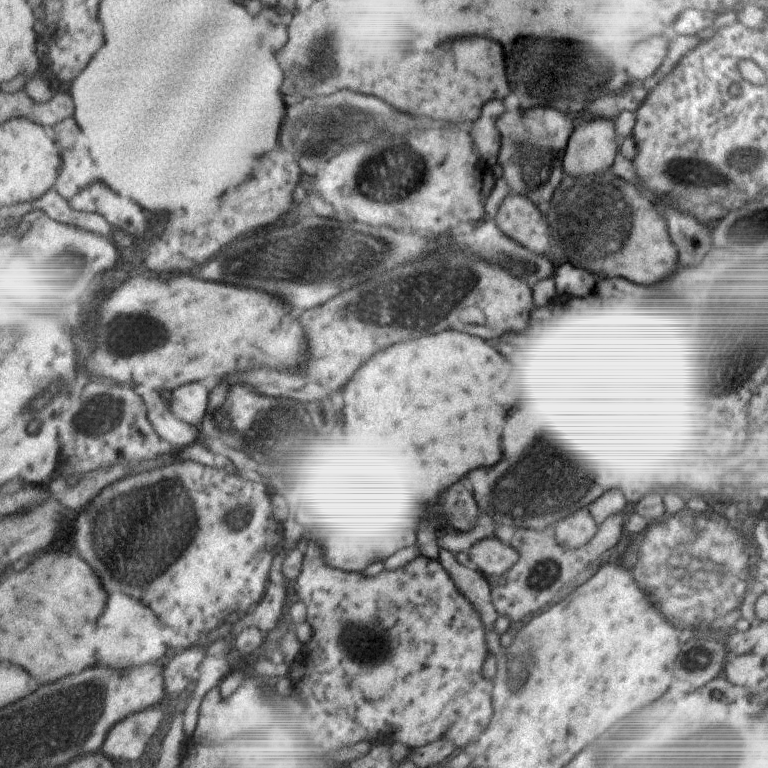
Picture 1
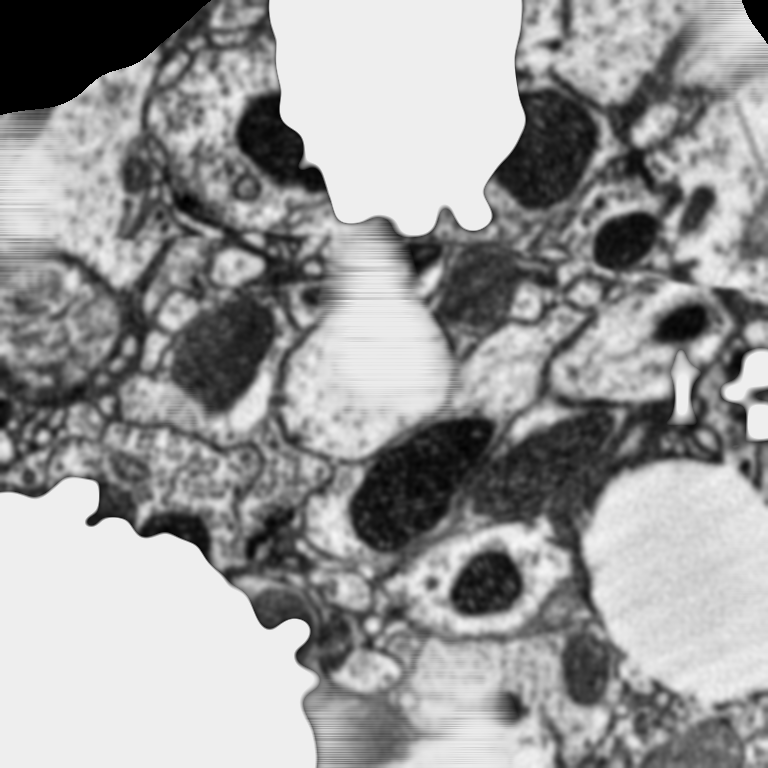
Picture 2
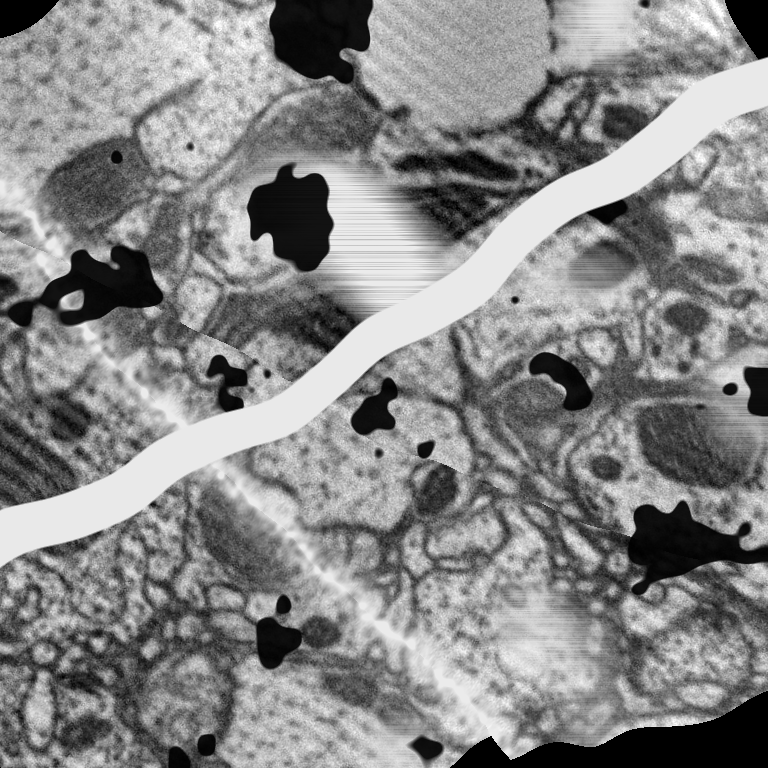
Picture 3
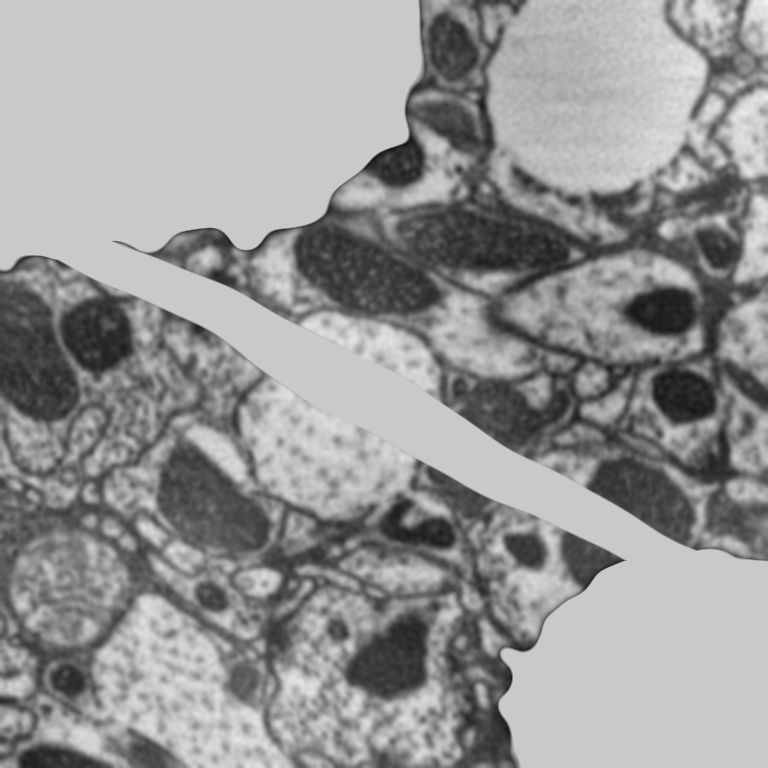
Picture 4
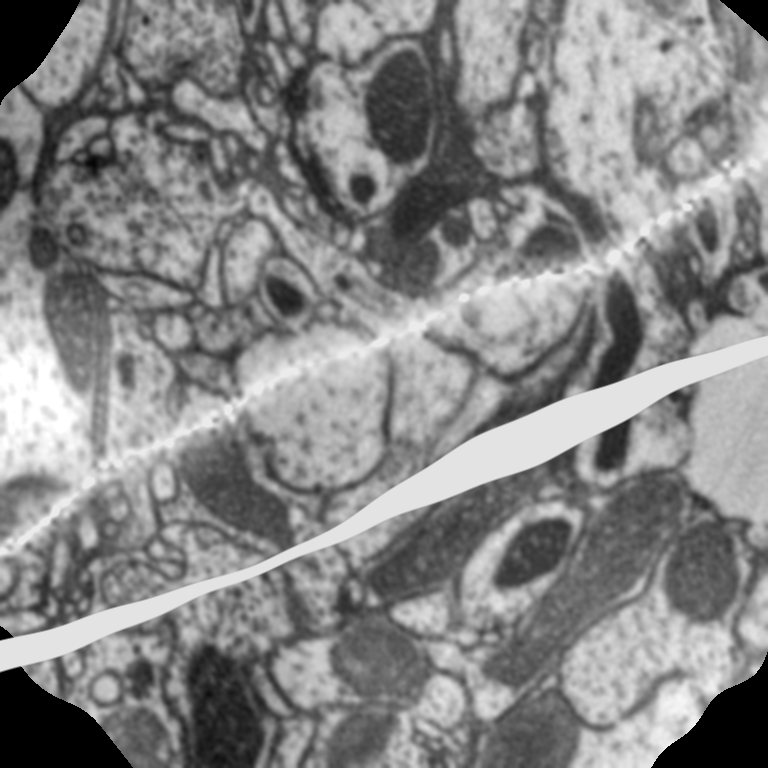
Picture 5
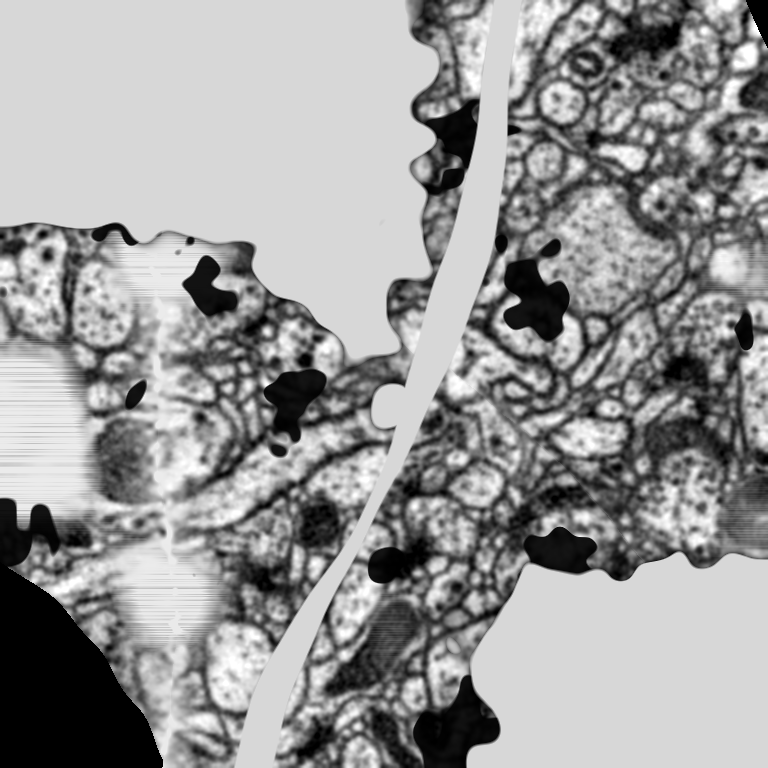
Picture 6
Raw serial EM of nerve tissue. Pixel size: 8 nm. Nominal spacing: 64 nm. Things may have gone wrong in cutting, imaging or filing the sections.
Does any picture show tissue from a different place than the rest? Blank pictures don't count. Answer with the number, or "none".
6

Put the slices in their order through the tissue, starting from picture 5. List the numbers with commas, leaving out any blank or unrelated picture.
5, 3, 1, 4, 2

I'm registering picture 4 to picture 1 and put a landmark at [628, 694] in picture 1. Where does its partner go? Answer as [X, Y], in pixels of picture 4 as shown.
[132, 709]

